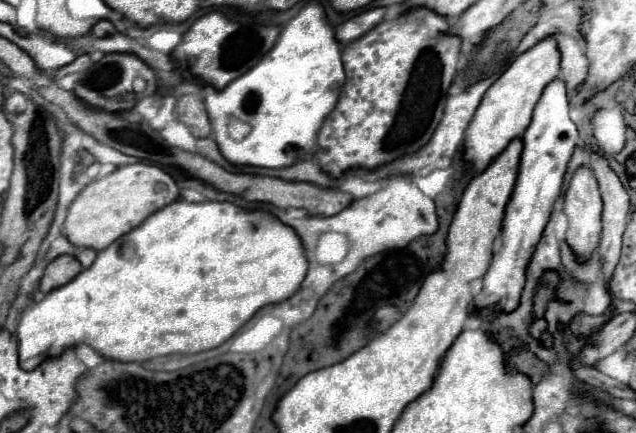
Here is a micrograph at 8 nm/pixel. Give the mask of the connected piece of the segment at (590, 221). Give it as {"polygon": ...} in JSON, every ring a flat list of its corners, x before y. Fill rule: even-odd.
{"polygon":[[580,166,572,180,570,186,566,190,564,196,564,214,568,216,568,232,566,232,566,242,570,244,570,248,574,250,574,254,578,256,578,260,586,260,596,248,598,248,598,240,600,240,600,216,602,216,602,198,600,198,600,190,598,190,598,182,594,180,594,172,590,166]]}

